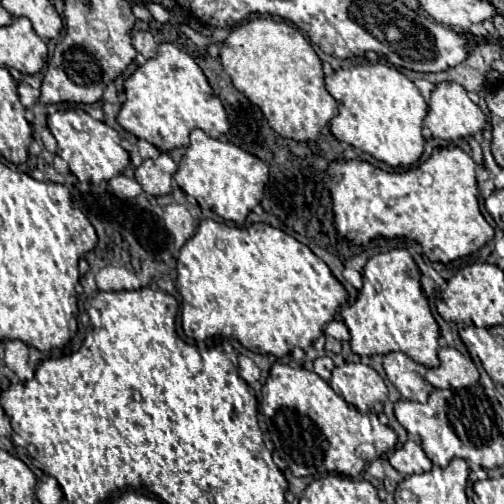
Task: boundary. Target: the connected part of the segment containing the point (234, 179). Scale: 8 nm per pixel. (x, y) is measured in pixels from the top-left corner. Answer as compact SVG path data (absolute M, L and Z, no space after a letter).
M194 130L190 134L190 146L180 160L178 172L174 174L174 180L188 196L194 196L200 206L208 204L222 220L242 224L254 210L254 206L262 200L268 180L268 166L260 158L244 152L230 142L214 140L206 132Z

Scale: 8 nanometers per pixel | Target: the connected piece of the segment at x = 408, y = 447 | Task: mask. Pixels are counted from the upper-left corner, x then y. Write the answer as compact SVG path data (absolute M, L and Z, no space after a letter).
M408 440L404 442L398 450L394 450L388 458L388 462L402 474L402 476L408 476L408 474L422 474L422 472L428 472L432 468L432 462L428 460L428 456L424 454L424 450L414 442L414 440Z

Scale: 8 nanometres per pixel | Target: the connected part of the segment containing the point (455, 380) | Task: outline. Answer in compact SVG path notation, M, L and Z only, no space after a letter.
M440 348L438 358L440 366L428 368L424 376L434 388L468 388L478 382L478 370L470 356L460 354L456 348Z

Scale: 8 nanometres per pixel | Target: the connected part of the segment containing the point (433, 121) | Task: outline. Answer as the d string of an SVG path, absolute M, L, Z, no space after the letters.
M440 82L428 100L428 108L430 110L424 126L432 132L434 138L468 138L486 126L484 112L456 82Z

